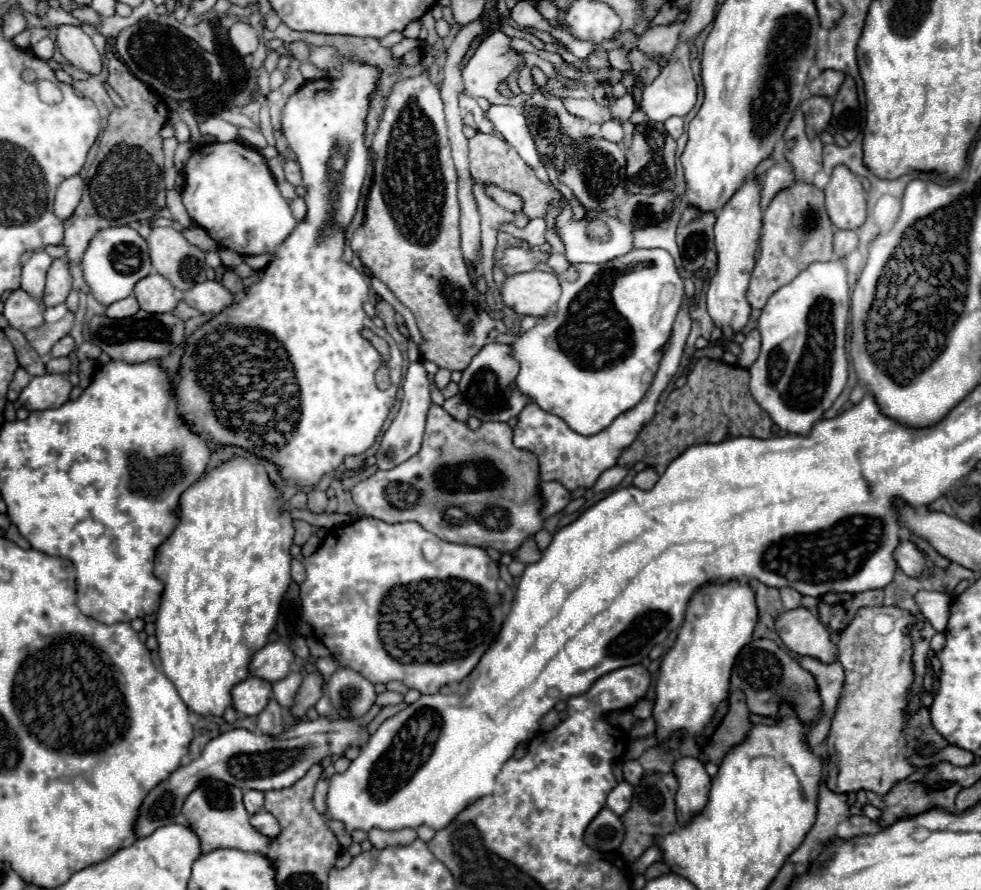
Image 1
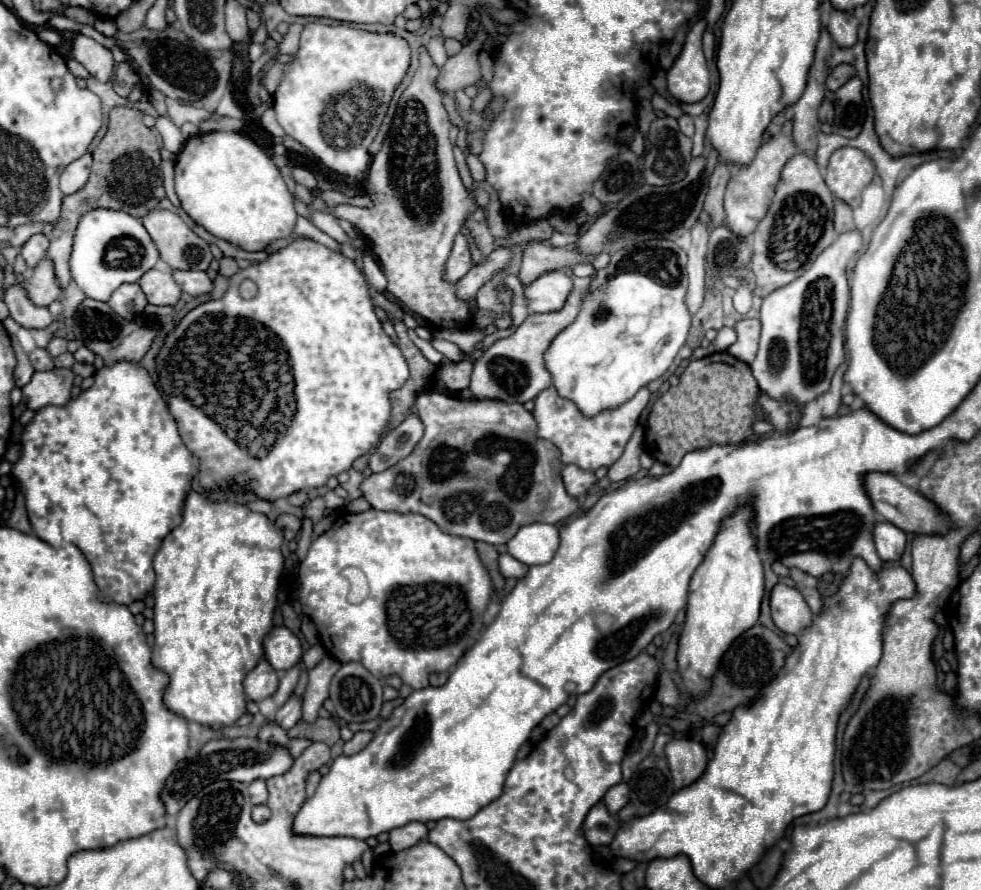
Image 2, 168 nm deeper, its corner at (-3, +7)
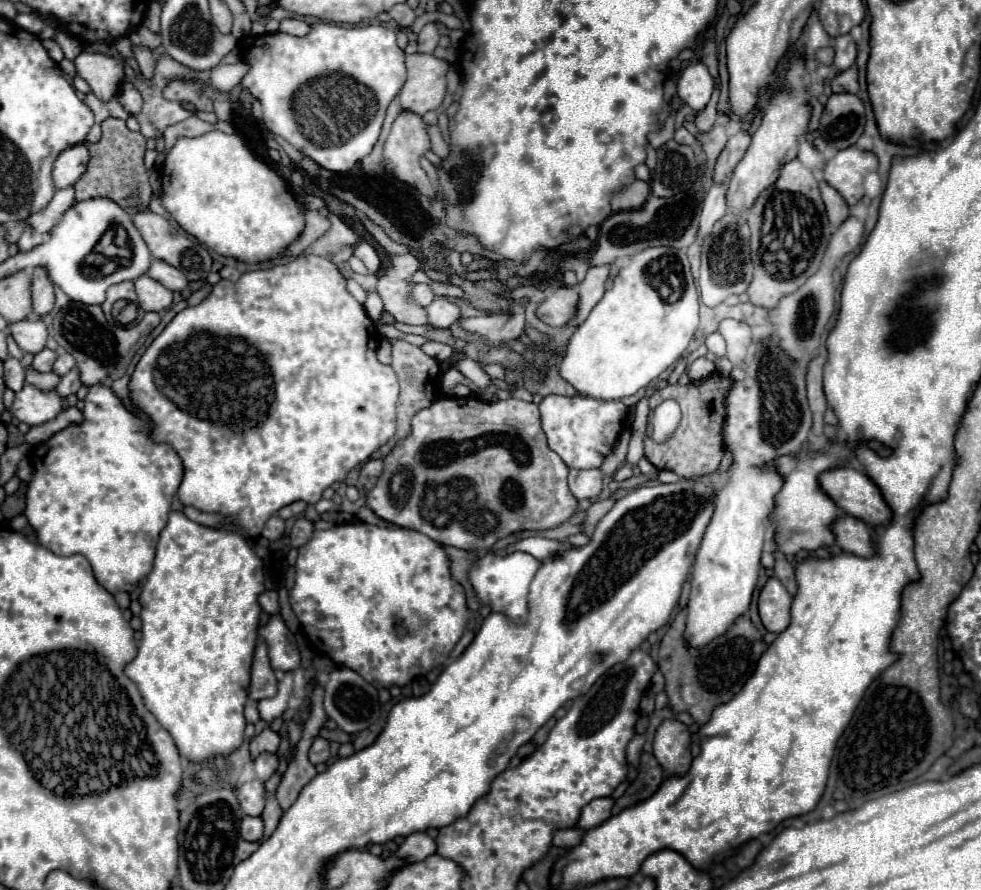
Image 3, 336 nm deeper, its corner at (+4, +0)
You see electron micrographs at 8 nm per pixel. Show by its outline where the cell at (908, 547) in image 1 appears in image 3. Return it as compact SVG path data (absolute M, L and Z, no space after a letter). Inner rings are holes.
M842 513L832 523L832 533L836 537L836 545L844 551L850 551L860 557L870 557L874 553L874 547L872 547L874 529L852 515Z

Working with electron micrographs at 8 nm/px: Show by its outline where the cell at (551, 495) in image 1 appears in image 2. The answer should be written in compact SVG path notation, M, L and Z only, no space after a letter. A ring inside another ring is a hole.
M569 464L569 466L563 468L561 478L563 478L563 484L565 484L567 494L573 496L573 498L587 494L587 490L597 482L591 472L583 472L581 468L577 468L573 464Z

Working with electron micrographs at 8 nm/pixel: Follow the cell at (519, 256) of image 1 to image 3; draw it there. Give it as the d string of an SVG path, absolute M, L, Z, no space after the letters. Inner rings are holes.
M442 297L434 299L428 307L426 307L426 317L428 317L428 325L432 329L448 329L452 323L456 323L460 319L460 309L456 303L448 303Z

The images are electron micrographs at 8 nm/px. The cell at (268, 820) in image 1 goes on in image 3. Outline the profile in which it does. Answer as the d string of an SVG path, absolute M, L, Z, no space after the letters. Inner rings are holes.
M244 817L240 833L246 841L260 841L264 835L264 821L260 817Z

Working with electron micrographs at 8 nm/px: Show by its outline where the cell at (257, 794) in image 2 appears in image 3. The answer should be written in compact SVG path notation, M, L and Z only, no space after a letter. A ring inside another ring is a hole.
M254 779L250 783L242 783L238 787L238 801L246 815L258 817L264 811L264 803L266 803L264 783L260 783L258 779Z

